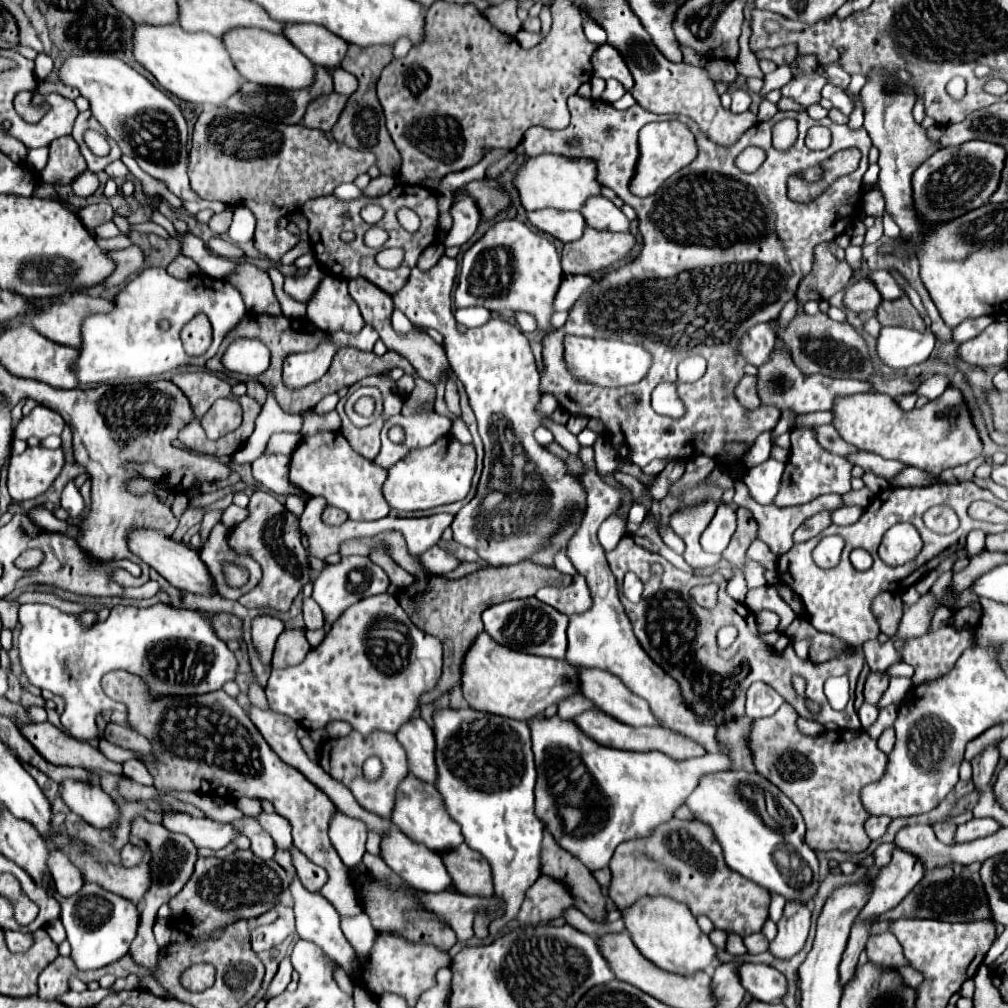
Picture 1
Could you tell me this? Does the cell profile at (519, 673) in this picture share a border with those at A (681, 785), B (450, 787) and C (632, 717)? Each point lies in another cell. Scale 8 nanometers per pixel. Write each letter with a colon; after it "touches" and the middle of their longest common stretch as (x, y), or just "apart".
A: touches (533, 716)
B: touches (497, 714)
C: touches (577, 678)

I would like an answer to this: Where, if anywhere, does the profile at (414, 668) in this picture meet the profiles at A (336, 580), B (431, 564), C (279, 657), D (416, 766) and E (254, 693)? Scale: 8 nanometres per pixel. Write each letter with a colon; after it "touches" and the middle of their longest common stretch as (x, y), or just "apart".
A: touches (354, 603)
B: apart
C: touches (293, 665)
D: touches (404, 723)
E: touches (266, 698)

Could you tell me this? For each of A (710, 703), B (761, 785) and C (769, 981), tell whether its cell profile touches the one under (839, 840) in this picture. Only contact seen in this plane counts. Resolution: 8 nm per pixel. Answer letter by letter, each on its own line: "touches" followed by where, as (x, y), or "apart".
A: touches (793, 707)
B: touches (793, 803)
C: apart

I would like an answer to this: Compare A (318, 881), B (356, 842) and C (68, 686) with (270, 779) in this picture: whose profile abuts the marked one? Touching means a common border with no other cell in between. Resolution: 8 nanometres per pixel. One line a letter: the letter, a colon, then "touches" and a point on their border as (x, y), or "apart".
A: touches (314, 863)
B: touches (331, 842)
C: touches (184, 695)

